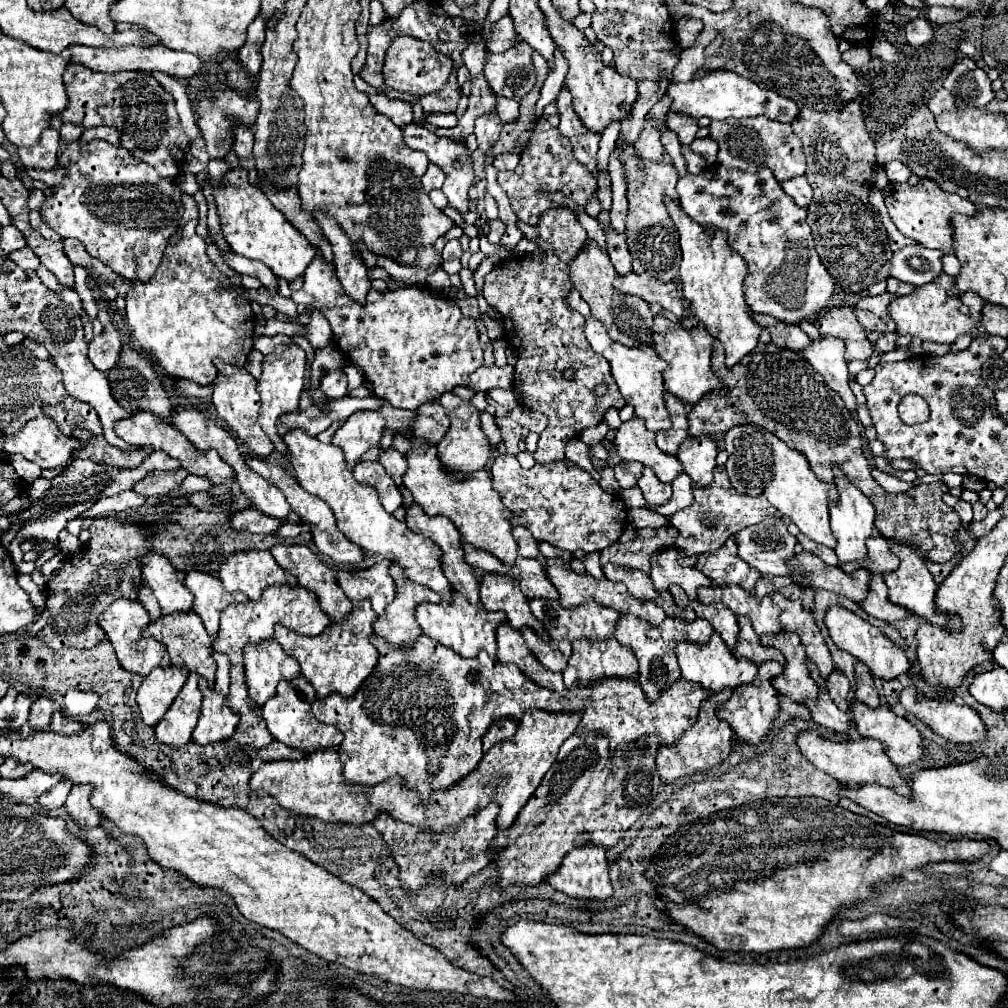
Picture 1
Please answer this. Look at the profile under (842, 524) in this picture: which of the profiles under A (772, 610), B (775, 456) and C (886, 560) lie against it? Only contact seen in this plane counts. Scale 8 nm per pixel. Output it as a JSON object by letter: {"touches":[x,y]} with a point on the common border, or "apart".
{"A":"apart","B":{"touches":[828,514]},"C":{"touches":[865,547]}}

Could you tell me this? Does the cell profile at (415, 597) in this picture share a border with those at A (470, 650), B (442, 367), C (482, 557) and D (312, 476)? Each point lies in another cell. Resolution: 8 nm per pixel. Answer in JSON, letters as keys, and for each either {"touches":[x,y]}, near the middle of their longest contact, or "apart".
{"A":{"touches":[415,612]},"B":"apart","C":"apart","D":{"touches":[415,581]}}

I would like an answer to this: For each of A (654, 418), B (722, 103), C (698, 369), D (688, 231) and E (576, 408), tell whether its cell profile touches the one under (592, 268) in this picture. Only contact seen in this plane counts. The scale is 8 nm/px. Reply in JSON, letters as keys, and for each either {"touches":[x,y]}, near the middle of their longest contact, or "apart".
{"A":{"touches":[614,339]},"B":"apart","C":{"touches":[652,329]},"D":"apart","E":{"touches":[571,261]}}

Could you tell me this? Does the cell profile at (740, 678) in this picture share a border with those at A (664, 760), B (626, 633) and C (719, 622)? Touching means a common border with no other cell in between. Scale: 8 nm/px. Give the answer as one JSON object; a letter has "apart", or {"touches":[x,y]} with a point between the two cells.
{"A":{"touches":[721,689]},"B":{"touches":[687,641]},"C":{"touches":[722,640]}}

